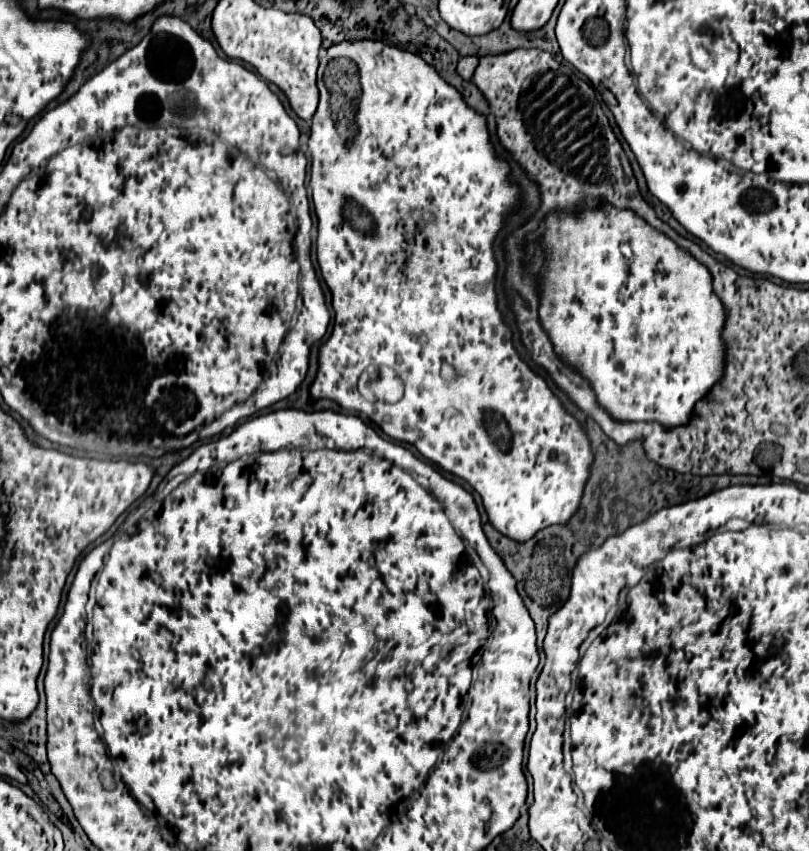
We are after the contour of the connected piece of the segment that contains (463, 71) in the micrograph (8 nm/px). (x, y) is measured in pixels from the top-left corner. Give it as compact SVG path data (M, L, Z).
M461 57L461 59L459 59L459 65L457 65L457 73L459 73L465 81L471 81L477 63L479 63L477 57Z

